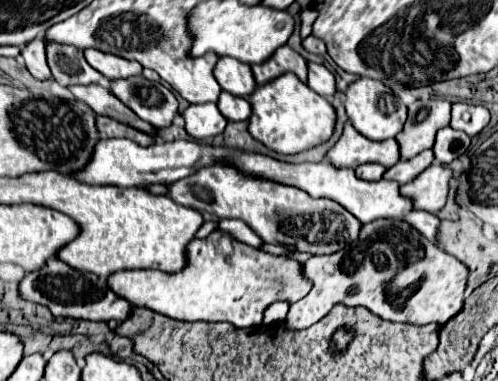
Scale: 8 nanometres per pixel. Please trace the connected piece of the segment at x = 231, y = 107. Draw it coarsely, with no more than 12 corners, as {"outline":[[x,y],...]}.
{"outline":[[222,91],[218,109],[228,121],[252,115],[248,99]]}

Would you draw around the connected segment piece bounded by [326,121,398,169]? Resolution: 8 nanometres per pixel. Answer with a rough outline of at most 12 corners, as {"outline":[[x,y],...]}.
{"outline":[[350,121],[326,153],[330,165],[356,169],[398,163],[396,139],[370,141]]}

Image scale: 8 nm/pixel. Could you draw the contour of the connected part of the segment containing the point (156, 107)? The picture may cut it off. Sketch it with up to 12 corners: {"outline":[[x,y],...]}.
{"outline":[[112,81],[110,91],[140,119],[170,127],[178,99],[162,83]]}

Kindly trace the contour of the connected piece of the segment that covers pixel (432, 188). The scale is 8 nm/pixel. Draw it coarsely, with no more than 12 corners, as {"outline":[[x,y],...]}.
{"outline":[[432,163],[402,195],[414,209],[438,213],[446,205],[452,169]]}

